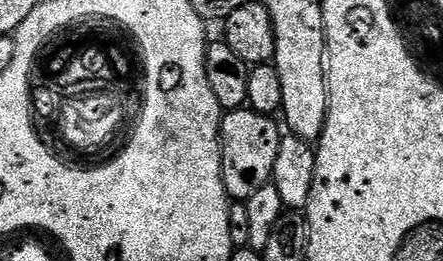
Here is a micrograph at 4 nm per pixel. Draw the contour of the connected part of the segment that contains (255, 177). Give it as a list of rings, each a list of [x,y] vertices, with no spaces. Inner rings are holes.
[[[250,108],[224,113],[223,123],[219,125],[219,147],[223,153],[223,183],[228,199],[246,202],[274,179],[277,148],[281,148],[283,139],[280,123],[275,121],[272,115]]]

